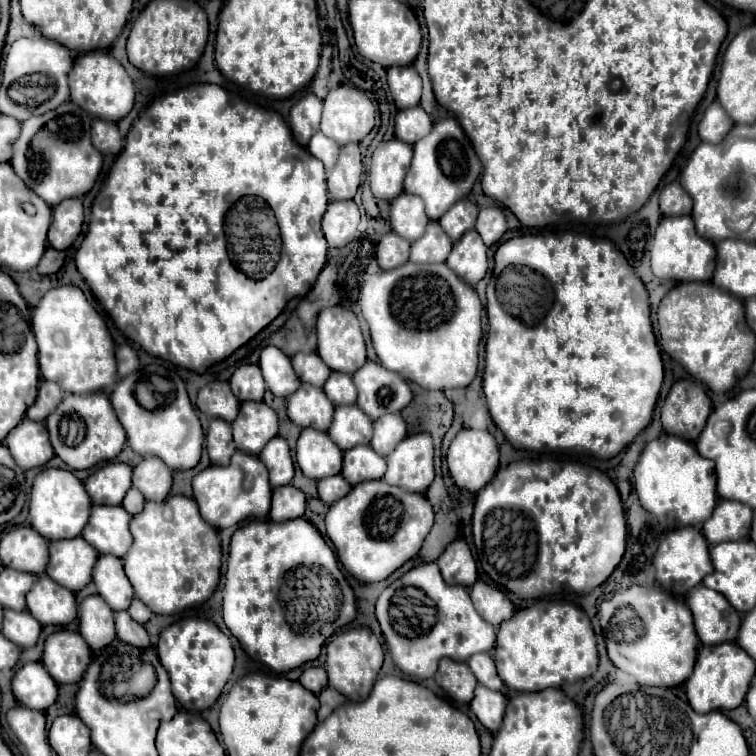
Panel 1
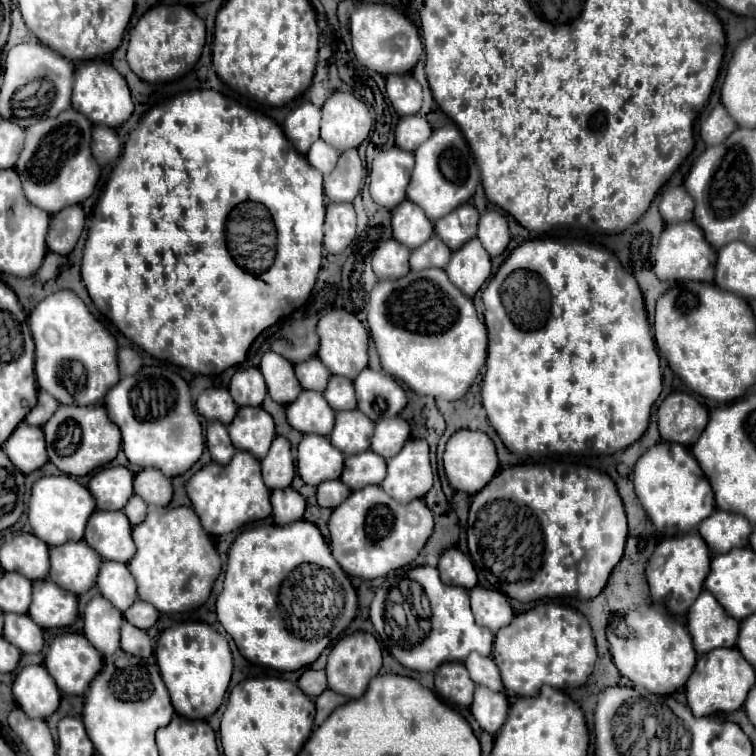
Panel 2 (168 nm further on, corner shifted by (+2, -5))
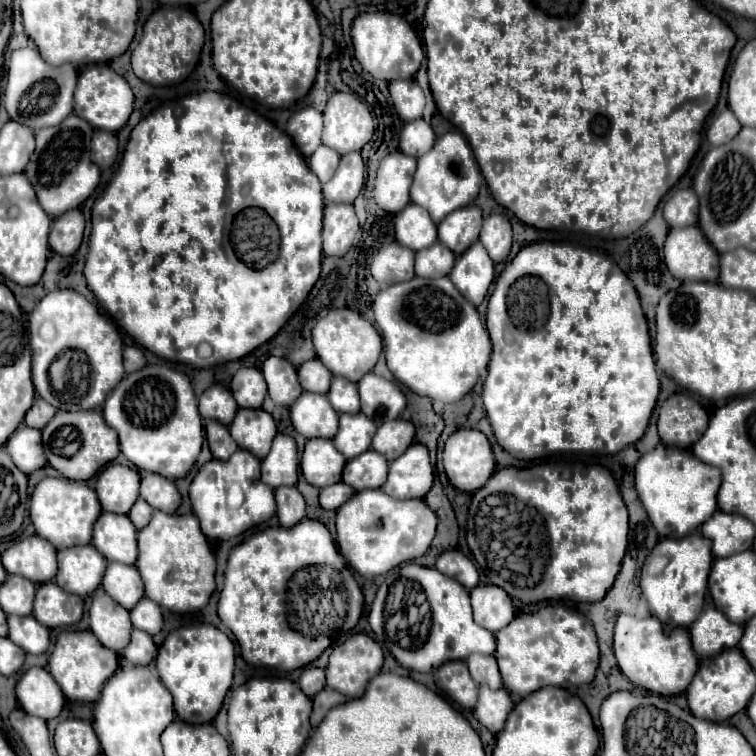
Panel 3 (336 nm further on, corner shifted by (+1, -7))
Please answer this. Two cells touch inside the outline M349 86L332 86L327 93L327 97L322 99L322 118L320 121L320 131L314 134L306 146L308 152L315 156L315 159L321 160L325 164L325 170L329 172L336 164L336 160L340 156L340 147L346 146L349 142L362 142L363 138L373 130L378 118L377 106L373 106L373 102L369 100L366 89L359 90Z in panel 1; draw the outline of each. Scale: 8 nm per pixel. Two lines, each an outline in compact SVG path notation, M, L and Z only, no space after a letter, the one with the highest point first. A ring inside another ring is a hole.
M353 84L349 86L332 86L327 93L327 97L322 99L322 118L320 121L320 131L335 140L336 144L340 147L346 146L349 142L362 142L363 138L367 136L373 130L373 126L376 125L376 119L378 118L377 106L373 106L373 102L369 100L366 89L359 90L358 88L351 88Z
M321 131L314 134L306 149L312 156L315 156L315 159L321 160L325 164L324 169L327 172L335 166L336 160L340 156L339 144L336 144L335 140L331 140L331 138L327 138Z

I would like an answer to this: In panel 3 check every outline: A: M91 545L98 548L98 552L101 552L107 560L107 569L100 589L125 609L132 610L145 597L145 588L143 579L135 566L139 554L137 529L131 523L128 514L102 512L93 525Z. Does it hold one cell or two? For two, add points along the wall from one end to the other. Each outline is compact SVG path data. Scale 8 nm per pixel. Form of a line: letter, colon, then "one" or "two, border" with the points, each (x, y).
A: two, border (107, 562), (124, 562), (134, 566)

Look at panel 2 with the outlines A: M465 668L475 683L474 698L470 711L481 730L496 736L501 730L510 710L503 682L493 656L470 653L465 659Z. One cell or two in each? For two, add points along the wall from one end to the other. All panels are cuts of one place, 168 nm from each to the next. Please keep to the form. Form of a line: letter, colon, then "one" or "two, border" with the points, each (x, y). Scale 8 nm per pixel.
A: two, border (476, 686), (483, 685), (493, 690), (504, 692)

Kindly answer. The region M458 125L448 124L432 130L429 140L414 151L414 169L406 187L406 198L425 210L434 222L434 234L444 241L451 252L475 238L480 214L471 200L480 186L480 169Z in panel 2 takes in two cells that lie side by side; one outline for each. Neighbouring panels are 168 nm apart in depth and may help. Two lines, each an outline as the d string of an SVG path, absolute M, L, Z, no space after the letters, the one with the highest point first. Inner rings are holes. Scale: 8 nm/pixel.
M448 124L432 130L429 140L414 151L414 169L406 187L406 198L425 210L431 222L458 206L471 202L480 186L480 169L458 125Z
M468 202L434 221L434 234L453 252L475 238L478 224L480 224L479 211Z

